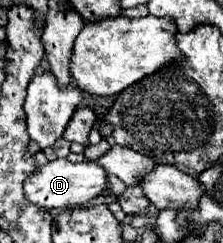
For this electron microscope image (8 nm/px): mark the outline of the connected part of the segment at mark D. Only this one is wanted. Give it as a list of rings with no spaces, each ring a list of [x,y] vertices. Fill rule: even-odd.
[[[65,158],[51,160],[43,168],[37,168],[29,174],[25,180],[25,198],[35,204],[41,210],[53,210],[53,208],[69,208],[75,204],[83,204],[95,196],[99,196],[103,190],[107,190],[107,172],[93,164],[93,162],[81,162],[73,164]]]

